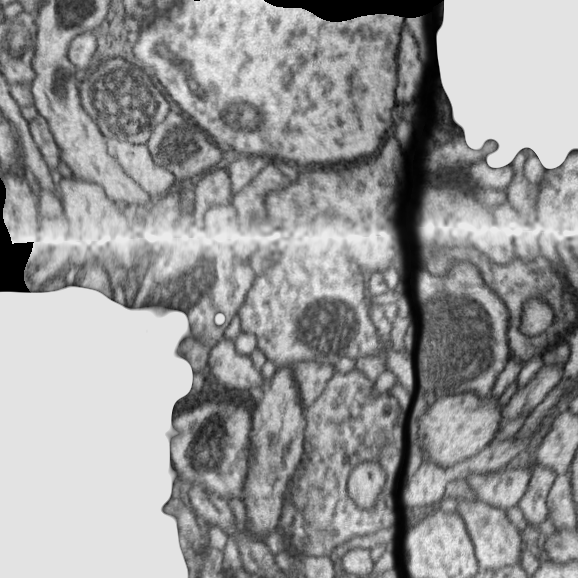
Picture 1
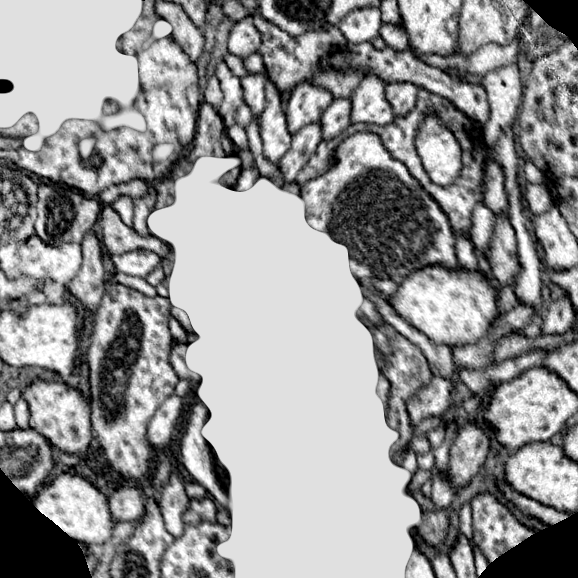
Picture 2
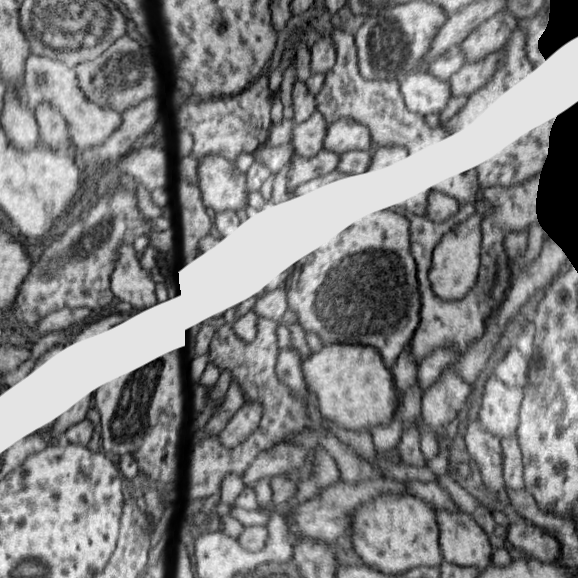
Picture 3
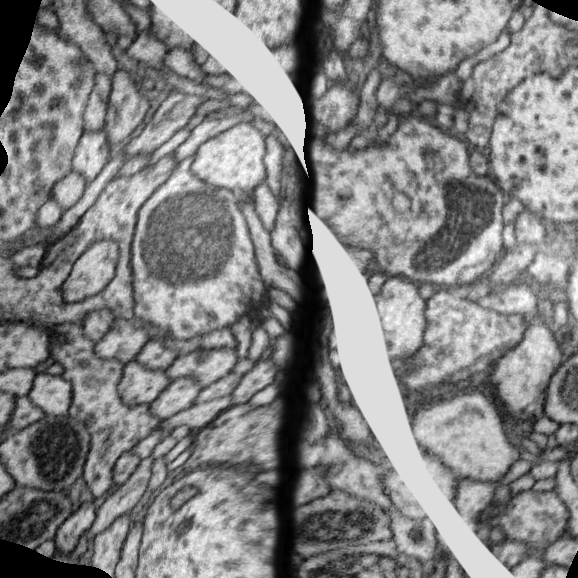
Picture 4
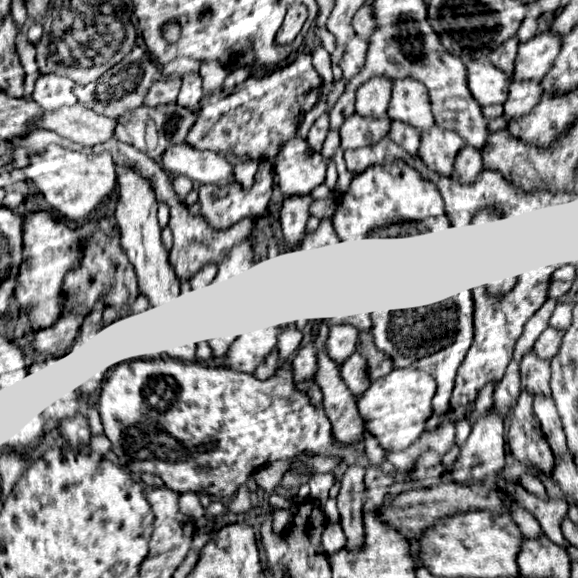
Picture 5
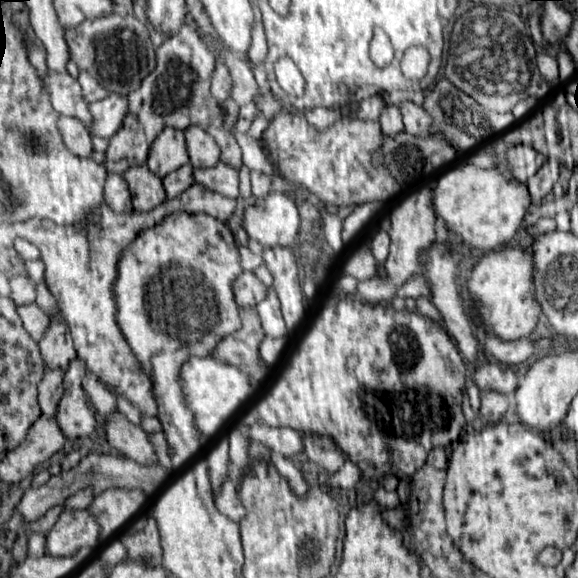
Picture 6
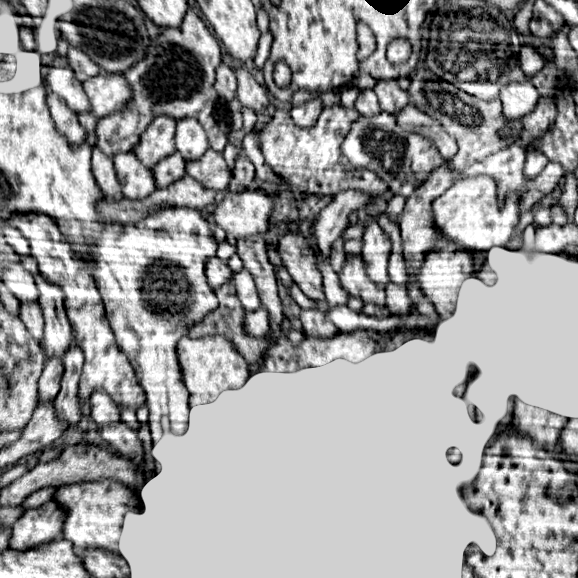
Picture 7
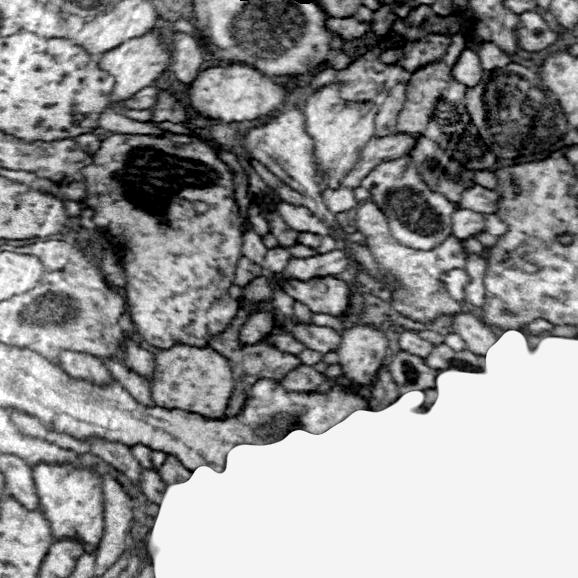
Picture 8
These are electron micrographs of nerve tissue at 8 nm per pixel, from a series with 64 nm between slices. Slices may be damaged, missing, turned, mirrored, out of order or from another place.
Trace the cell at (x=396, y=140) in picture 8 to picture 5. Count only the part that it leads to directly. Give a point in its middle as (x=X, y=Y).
(x=137, y=215)

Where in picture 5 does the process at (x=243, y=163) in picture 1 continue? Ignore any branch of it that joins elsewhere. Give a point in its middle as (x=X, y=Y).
(x=214, y=75)

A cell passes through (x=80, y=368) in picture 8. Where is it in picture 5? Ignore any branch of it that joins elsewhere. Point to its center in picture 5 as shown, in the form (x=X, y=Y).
(x=333, y=539)

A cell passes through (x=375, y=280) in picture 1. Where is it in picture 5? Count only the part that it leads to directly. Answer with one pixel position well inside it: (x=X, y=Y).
(x=295, y=212)

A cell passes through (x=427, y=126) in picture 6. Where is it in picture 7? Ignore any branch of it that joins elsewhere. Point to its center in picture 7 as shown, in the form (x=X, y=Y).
(x=391, y=99)

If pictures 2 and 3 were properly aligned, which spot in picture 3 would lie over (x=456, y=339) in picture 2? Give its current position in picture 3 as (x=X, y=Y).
(x=348, y=414)

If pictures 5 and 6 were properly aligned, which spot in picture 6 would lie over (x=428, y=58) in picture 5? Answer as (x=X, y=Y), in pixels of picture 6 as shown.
(x=155, y=105)

